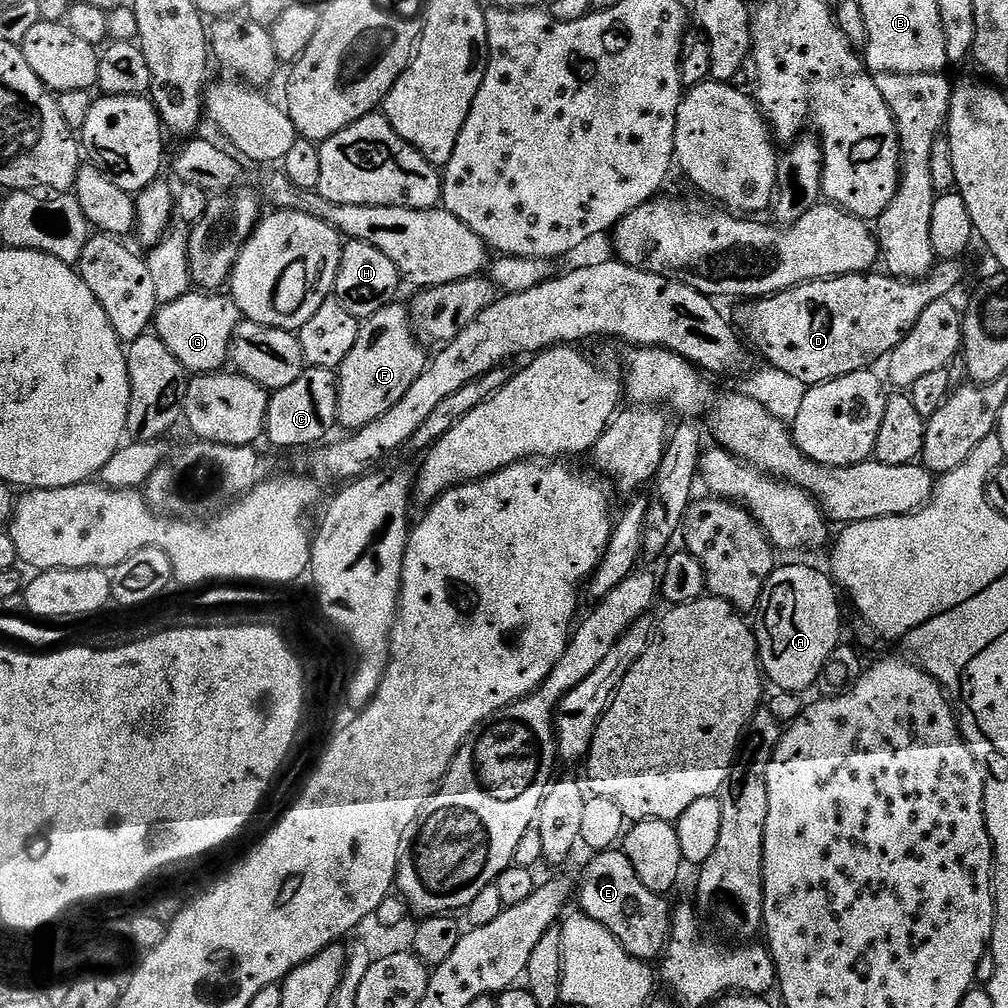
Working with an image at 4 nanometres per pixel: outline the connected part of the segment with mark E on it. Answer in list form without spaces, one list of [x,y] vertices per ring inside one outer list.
[[[609,850],[591,857],[584,872],[584,885],[579,885],[578,900],[583,915],[594,918],[618,938],[618,942],[634,958],[656,962],[663,957],[668,940],[672,937],[673,909],[663,895],[652,892],[634,874],[630,858],[622,850]]]

